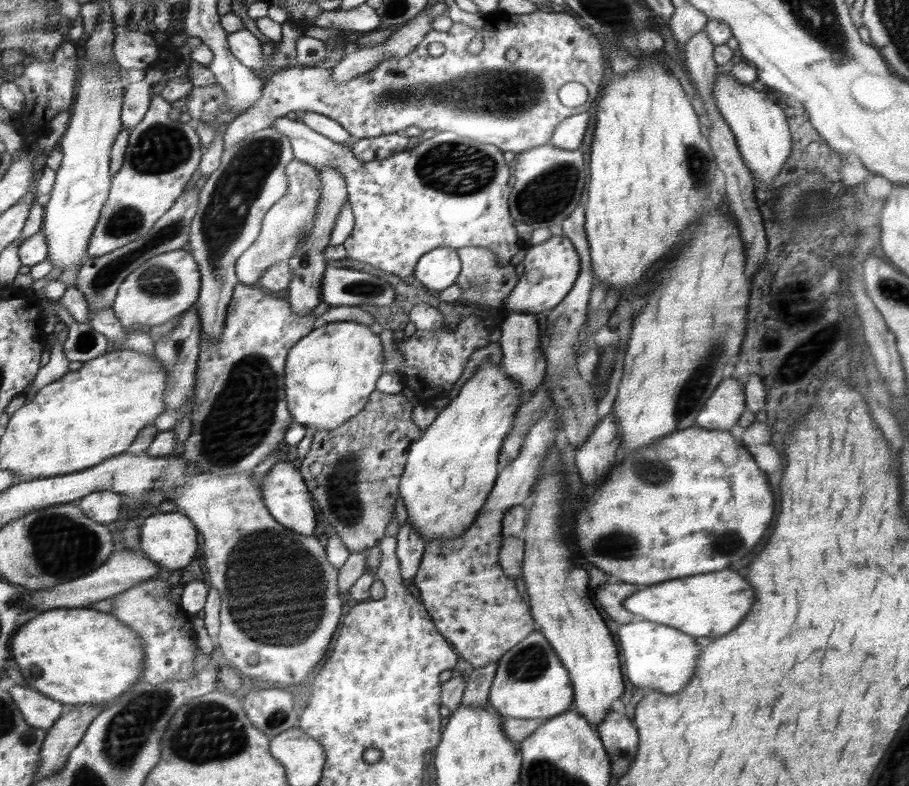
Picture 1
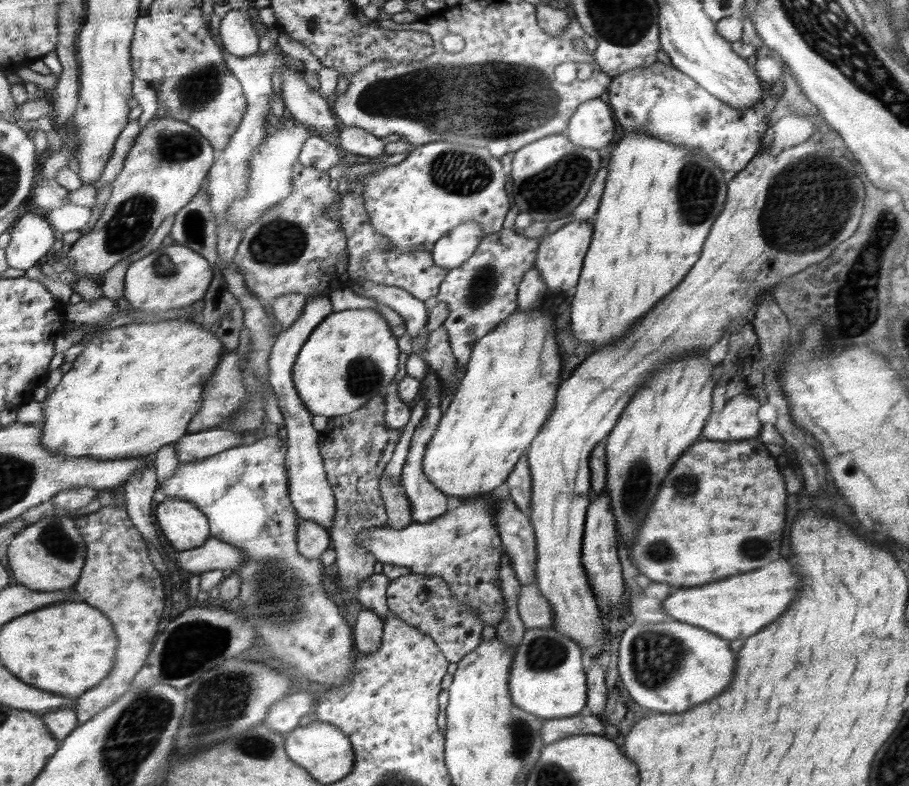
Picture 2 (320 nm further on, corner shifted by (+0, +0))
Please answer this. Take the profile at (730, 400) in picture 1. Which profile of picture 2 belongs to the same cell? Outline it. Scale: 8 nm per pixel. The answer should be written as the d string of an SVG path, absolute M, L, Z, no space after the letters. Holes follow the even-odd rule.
M740 394L732 397L725 403L721 411L718 411L716 414L709 415L703 437L708 440L726 442L736 440L742 441L746 440L746 438L758 437L758 432L760 432L762 422L760 421L760 418L756 418L756 410L759 410L760 408L761 406L758 404L758 400L754 400L754 398L750 398L750 396Z

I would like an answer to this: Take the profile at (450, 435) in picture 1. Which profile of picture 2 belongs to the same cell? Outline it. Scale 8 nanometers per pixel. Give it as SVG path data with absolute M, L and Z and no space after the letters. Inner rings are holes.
M540 307L537 310L516 310L509 319L506 319L497 328L490 331L488 335L473 347L472 359L469 361L469 365L464 368L460 386L455 389L454 398L452 398L448 409L442 415L440 423L438 423L438 429L436 429L436 433L433 434L426 447L422 461L424 474L429 478L429 481L444 494L447 494L448 497L462 498L464 502L468 502L470 497L478 496L478 494L489 494L491 490L504 484L508 475L514 470L518 459L524 454L525 450L532 446L532 442L537 438L537 434L545 427L549 416L553 412L553 408L556 406L556 390L559 390L560 370L562 370L560 352L558 352L558 346L556 346L556 330L552 326L554 326L552 314L544 314Z

